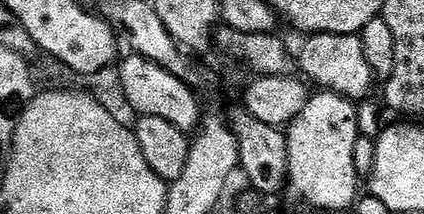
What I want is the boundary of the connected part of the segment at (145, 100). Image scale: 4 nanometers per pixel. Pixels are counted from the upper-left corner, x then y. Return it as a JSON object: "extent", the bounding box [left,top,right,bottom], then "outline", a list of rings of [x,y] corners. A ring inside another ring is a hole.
{"extent":[117,53,204,132],"outline":[[[135,53],[126,57],[121,59],[120,65],[117,67],[117,70],[119,69],[118,82],[122,85],[122,94],[126,97],[127,104],[135,110],[135,115],[161,116],[163,120],[176,124],[176,128],[187,132],[197,131],[203,121],[204,113],[202,114],[201,108],[198,107],[197,96],[199,97],[199,95],[192,87],[184,84],[184,80],[172,76],[172,72],[168,72],[163,66],[152,60],[142,58]]]}

